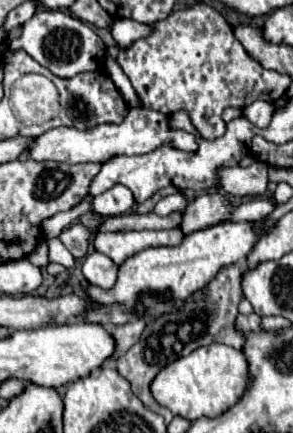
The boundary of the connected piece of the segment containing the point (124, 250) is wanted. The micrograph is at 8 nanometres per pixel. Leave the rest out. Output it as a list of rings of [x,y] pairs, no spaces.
[[[122,231],[122,233],[98,233],[94,239],[94,247],[100,253],[106,253],[112,261],[122,265],[134,253],[148,249],[148,247],[162,247],[162,245],[180,245],[182,231]]]

